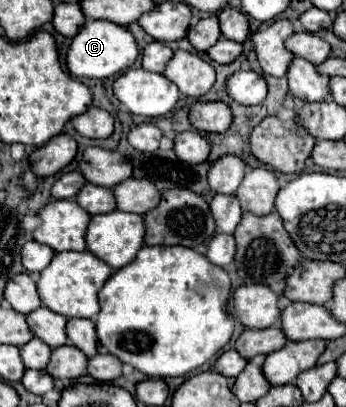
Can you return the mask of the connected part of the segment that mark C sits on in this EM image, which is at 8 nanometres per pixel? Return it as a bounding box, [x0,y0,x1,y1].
[68,20,138,78]

